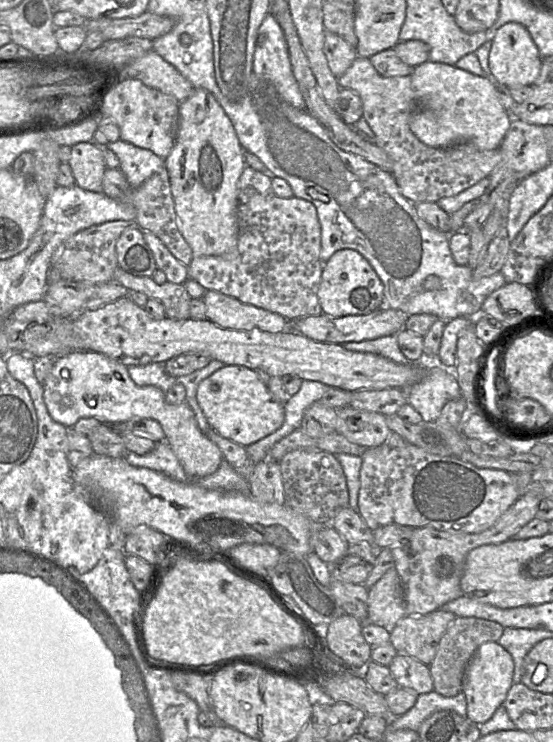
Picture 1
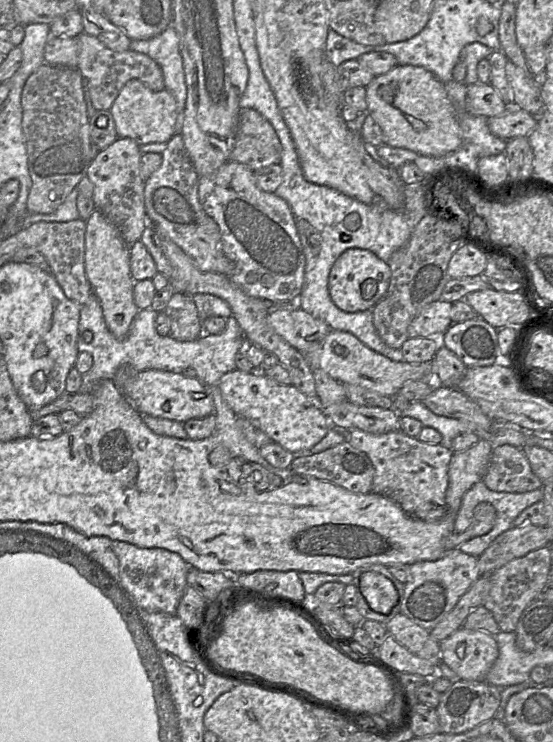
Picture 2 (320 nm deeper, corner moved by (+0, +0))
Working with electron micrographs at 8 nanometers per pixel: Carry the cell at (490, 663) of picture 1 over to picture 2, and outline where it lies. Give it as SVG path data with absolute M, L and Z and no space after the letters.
M460 627L440 642L441 662L446 664L456 678L465 681L485 681L485 676L499 654L495 635L484 631Z

